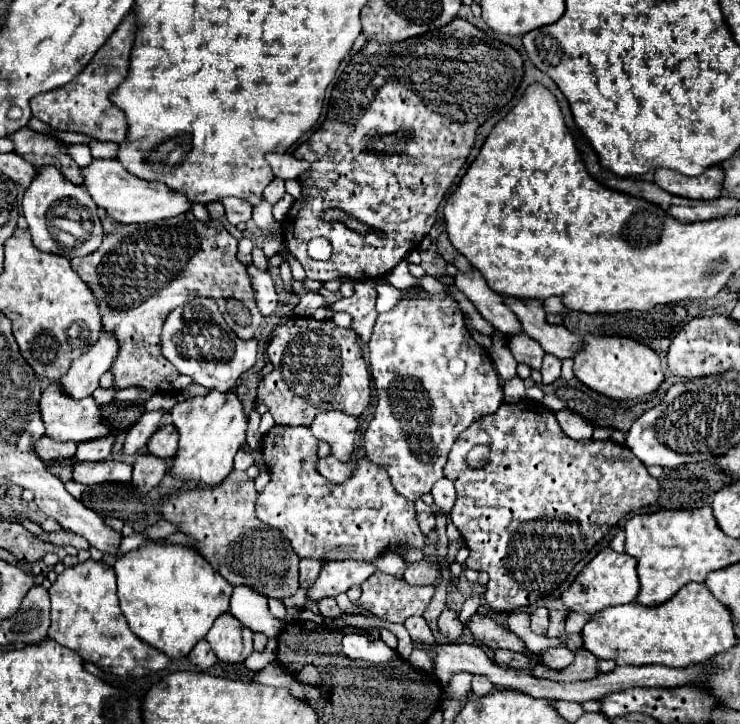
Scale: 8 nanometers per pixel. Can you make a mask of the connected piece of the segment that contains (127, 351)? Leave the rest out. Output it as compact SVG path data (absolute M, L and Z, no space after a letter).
M190 211L182 213L180 217L174 219L164 219L158 223L142 223L142 225L124 225L114 221L112 217L102 219L104 227L104 241L102 245L88 257L78 257L72 259L72 269L82 277L82 281L92 289L96 295L100 319L102 319L102 329L106 333L112 333L118 343L120 351L118 357L114 359L110 373L114 375L114 389L128 389L128 387L138 387L144 393L140 395L142 401L148 401L154 393L178 393L184 387L192 383L190 377L184 377L176 371L174 365L164 361L160 357L160 329L164 319L176 305L186 303L192 297L210 297L214 299L220 309L224 311L224 305L228 299L238 299L244 303L244 307L250 311L248 323L236 323L234 317L226 317L230 329L242 339L250 339L258 333L262 325L262 315L256 309L254 303L254 291L250 285L250 277L246 267L236 259L236 247L238 241L226 233L226 229L220 223L200 223Z

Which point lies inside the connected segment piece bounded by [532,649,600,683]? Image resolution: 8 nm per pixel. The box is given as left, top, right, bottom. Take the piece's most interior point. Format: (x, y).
(585, 666)

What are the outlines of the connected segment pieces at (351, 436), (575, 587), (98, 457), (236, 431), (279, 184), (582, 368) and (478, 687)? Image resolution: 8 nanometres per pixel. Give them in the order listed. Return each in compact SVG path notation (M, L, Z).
M326 411L312 421L310 431L318 441L326 441L330 445L332 457L338 461L348 461L356 447L358 419L340 411Z
M610 547L602 549L576 577L576 581L562 593L562 603L568 611L594 615L612 605L632 603L640 591L638 575L636 575L636 559L626 553L616 553Z
M102 437L96 441L86 441L86 443L78 443L76 455L74 455L74 463L84 463L84 461L104 461L110 457L110 449L114 445L114 437Z
M210 391L206 397L190 397L170 411L172 425L178 431L178 451L168 473L182 481L194 481L206 487L220 485L232 471L236 451L246 443L244 407L236 393Z
M274 177L272 183L264 189L264 197L266 197L266 201L272 203L272 205L274 205L278 199L282 199L284 193L286 193L286 191L284 191L284 181L278 179L278 177Z
M586 335L584 353L574 359L574 375L588 389L614 401L630 401L654 393L664 381L660 357L644 343L630 337L598 337Z
M474 677L474 679L472 679L472 693L474 693L476 697L488 695L492 689L494 689L494 685L492 685L486 677Z

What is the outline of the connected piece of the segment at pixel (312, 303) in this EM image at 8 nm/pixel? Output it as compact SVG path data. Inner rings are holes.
M304 293L300 299L298 299L298 303L296 303L296 307L294 307L294 315L298 315L298 317L310 317L318 307L322 307L322 305L326 305L324 303L324 297L320 295L320 293Z

